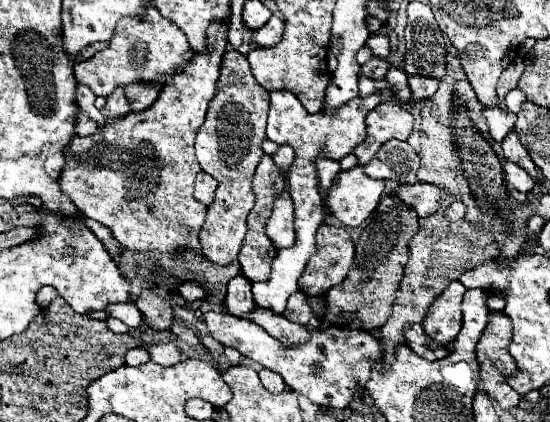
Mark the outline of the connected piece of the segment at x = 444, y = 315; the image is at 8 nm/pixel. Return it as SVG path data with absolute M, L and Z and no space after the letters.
M459 281L449 283L449 287L431 303L421 323L423 331L443 347L451 345L461 331L461 299L464 293Z

